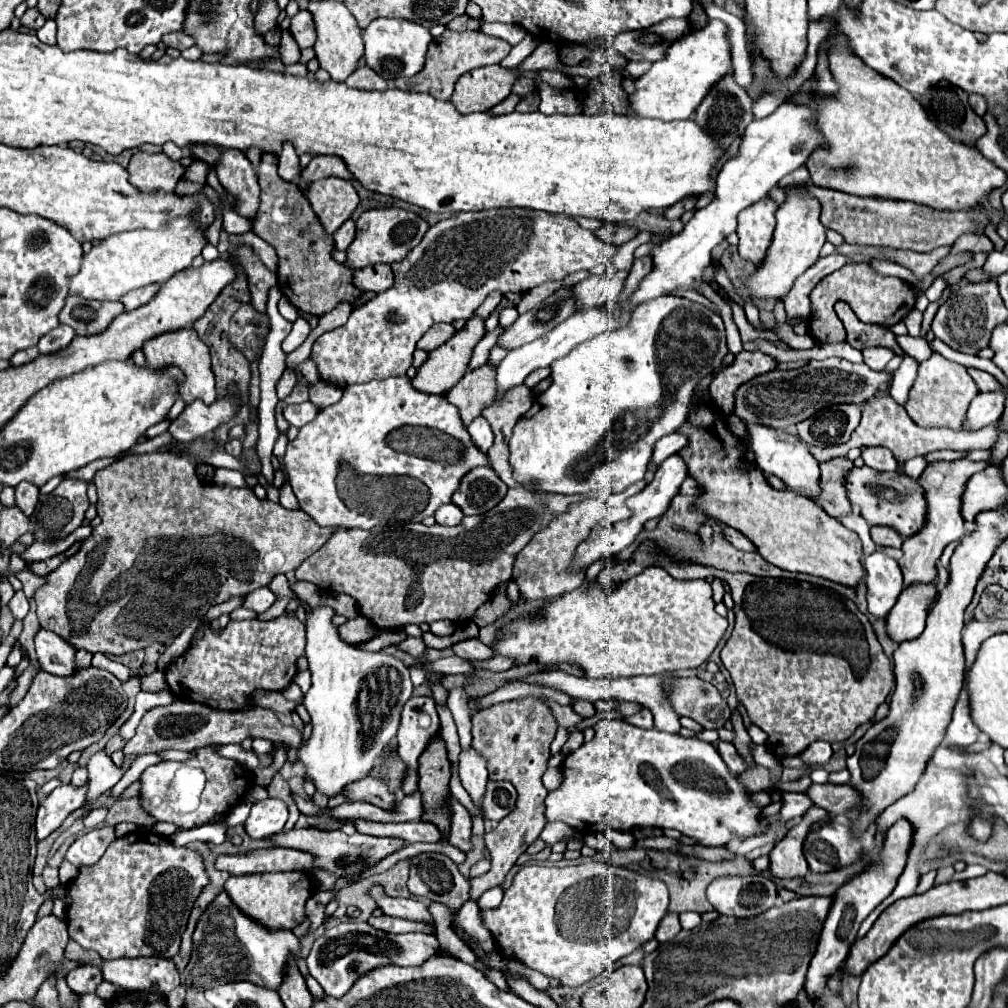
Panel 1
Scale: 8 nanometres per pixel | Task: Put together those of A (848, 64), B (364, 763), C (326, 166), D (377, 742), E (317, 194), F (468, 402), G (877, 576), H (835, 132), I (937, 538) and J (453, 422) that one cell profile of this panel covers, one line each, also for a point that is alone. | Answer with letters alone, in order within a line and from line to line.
A H
B D
C
E
F
G
I
J

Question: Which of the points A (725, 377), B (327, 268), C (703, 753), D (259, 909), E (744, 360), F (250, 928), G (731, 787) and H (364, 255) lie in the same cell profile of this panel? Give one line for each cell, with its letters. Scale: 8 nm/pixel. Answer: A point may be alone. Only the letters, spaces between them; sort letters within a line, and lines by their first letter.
A E
B
C G
D
F
H

